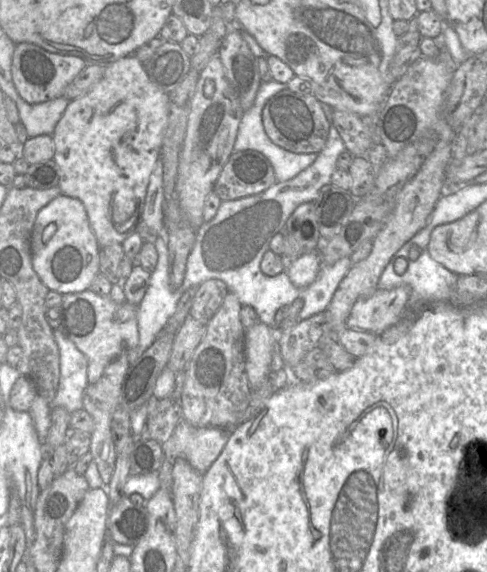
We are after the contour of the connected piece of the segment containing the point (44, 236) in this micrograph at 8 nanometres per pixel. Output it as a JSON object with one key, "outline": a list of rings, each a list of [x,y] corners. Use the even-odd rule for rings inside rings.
{"outline":[[[60,194],[38,212],[31,236],[31,259],[49,290],[63,295],[90,289],[99,273],[99,249],[85,206],[78,198]]]}

